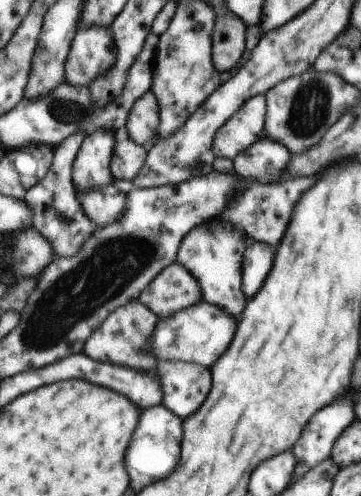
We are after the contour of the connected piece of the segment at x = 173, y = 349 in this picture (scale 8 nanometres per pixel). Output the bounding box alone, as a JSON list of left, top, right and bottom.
[150,301,236,368]

